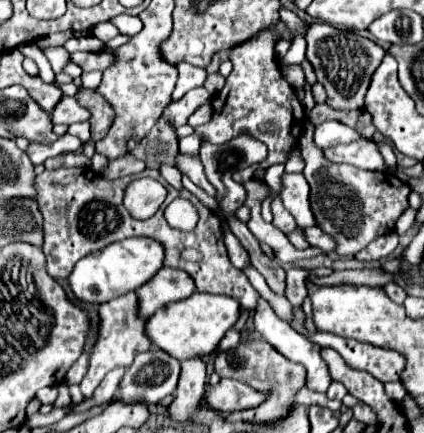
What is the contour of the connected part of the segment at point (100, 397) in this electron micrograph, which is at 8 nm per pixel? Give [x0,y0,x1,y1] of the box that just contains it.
[69,369,125,413]

